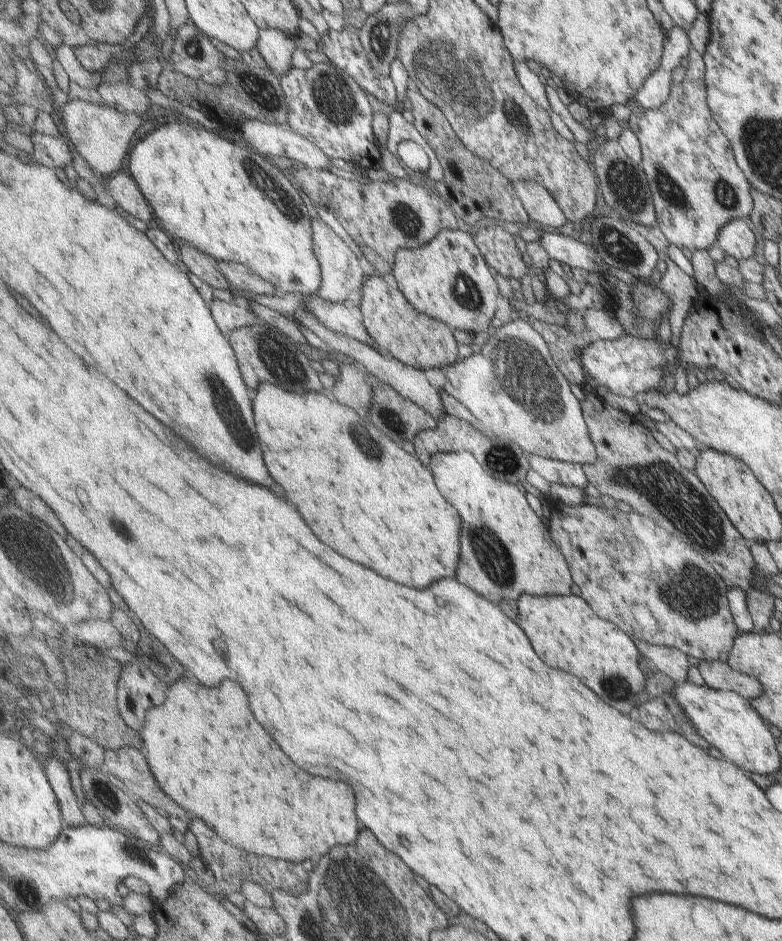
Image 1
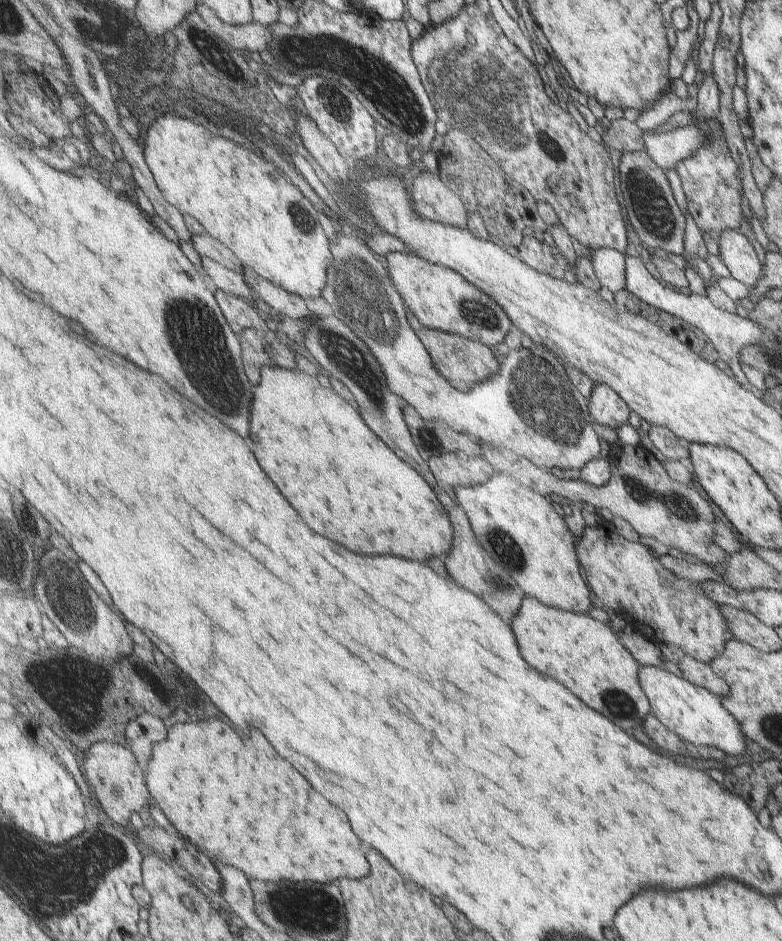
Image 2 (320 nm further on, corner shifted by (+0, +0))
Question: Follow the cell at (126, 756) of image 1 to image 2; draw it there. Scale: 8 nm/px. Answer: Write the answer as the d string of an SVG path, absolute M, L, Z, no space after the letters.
M103 741L94 744L93 748L87 752L84 769L86 778L91 784L94 794L103 810L104 818L113 824L117 824L120 828L132 830L131 816L133 816L133 812L138 812L141 808L145 808L145 806L148 807L149 800L153 799L146 781L146 767L137 760L137 757L133 754L129 746Z

